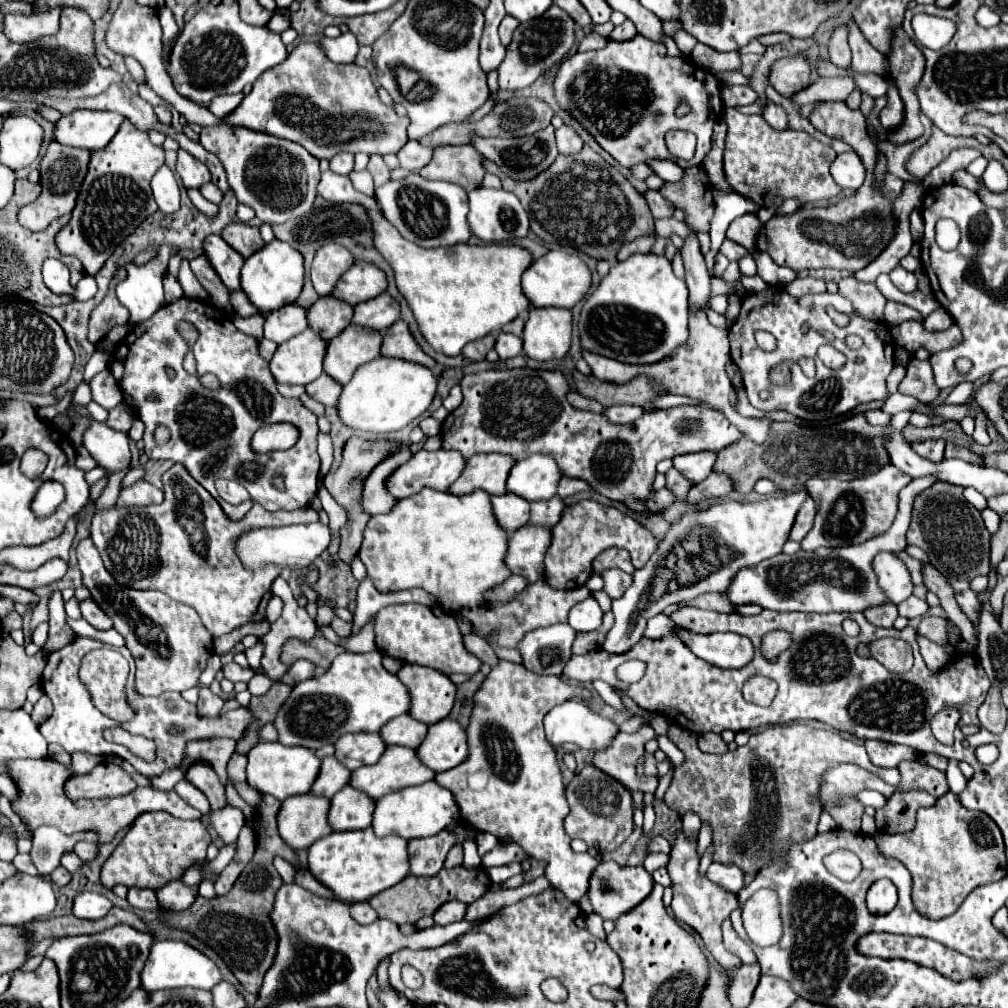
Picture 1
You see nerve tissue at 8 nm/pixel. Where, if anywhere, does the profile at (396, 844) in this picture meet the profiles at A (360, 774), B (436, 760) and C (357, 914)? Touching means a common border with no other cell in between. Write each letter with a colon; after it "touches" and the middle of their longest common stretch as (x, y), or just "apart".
A: apart
B: apart
C: touches (359, 903)

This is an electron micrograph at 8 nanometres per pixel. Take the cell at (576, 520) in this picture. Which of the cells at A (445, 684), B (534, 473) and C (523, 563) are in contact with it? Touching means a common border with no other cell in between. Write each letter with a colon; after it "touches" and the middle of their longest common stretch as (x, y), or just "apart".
A: apart
B: apart
C: touches (545, 552)

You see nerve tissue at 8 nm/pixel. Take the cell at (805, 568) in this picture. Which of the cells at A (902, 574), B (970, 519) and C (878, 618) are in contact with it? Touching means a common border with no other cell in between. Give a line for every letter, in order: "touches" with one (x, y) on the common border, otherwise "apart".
A: touches (875, 575)
B: touches (912, 510)
C: touches (874, 604)

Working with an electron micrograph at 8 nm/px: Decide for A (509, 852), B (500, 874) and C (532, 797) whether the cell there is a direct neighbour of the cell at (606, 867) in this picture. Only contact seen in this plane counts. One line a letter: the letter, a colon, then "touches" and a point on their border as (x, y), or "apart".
A: apart
B: apart
C: touches (590, 876)

